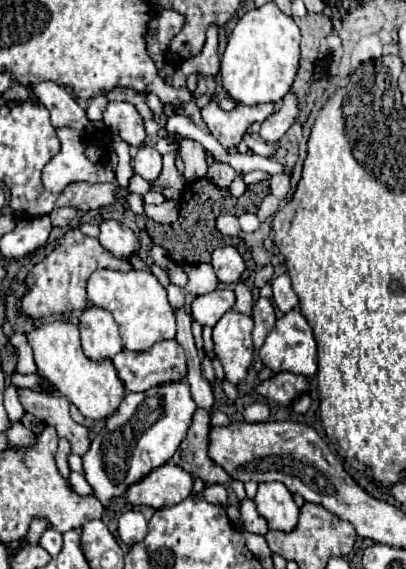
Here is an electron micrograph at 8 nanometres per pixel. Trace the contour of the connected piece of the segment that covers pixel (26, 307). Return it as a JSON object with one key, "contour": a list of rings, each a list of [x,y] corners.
{"contour":[[[68,229],[58,245],[36,263],[26,275],[26,295],[16,301],[18,313],[32,319],[44,319],[52,315],[62,315],[66,311],[84,309],[86,307],[86,281],[96,269],[114,269],[114,271],[130,271],[132,265],[126,259],[114,257],[108,253],[98,239],[80,233],[80,229]]]}

